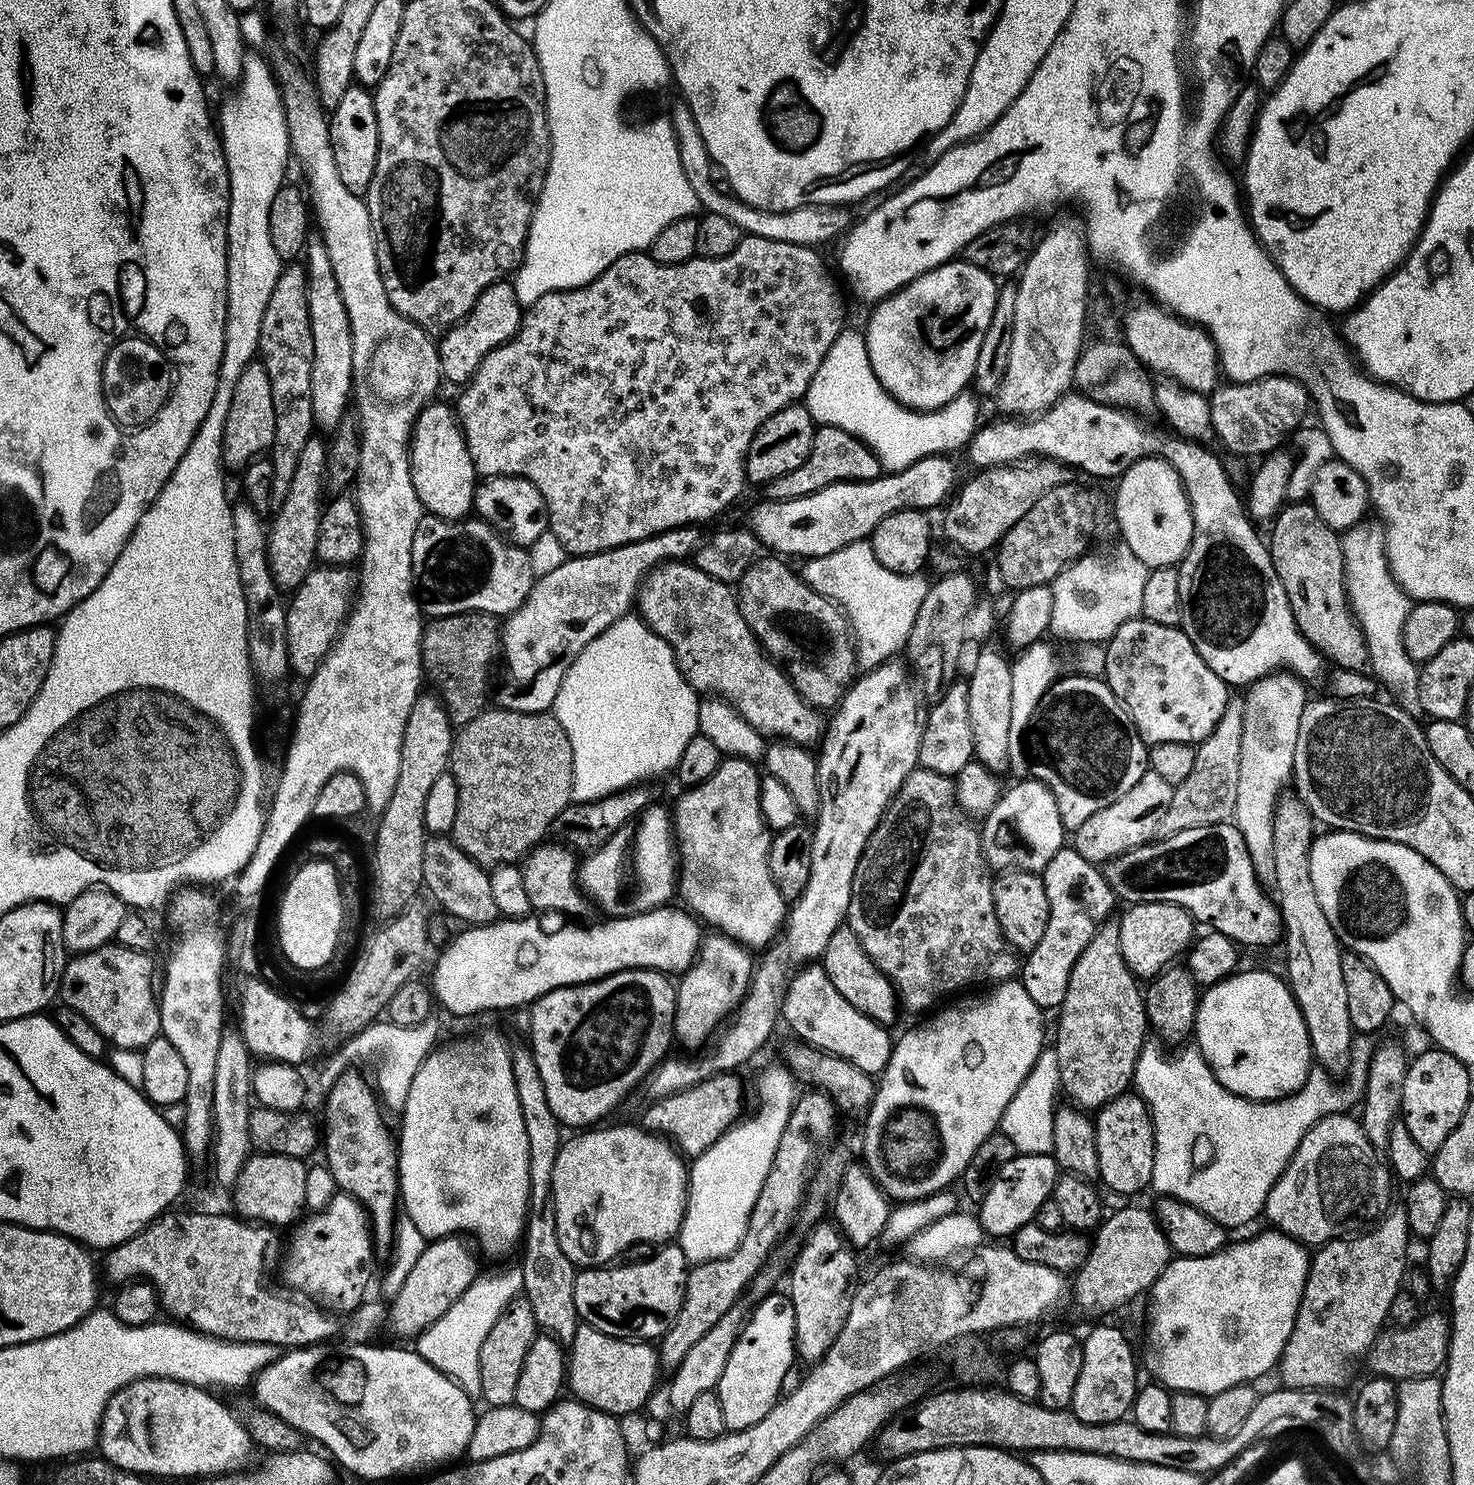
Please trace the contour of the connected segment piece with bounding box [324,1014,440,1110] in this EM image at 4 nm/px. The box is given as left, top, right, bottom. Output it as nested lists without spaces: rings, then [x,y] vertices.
[[[430,1015],[425,1022],[414,1027],[398,1027],[387,1020],[373,1021],[362,1031],[349,1037],[344,1042],[345,1045],[329,1060],[324,1068],[325,1085],[332,1085],[342,1073],[356,1066],[359,1060],[373,1060],[376,1063],[374,1088],[383,1107],[403,1109],[406,1098],[410,1094],[410,1082],[414,1082],[414,1074],[439,1041],[440,1022],[437,1018],[437,1015]]]

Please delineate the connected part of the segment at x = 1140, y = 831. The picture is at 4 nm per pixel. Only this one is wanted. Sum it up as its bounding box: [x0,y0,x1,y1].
[1074,770,1173,865]

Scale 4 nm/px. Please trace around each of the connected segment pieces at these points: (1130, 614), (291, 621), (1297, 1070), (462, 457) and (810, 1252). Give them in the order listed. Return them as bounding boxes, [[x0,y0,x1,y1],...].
[[1048,546,1150,644],[286,566,358,678],[1194,971,1314,1100],[412,402,478,522],[786,1223,857,1366]]

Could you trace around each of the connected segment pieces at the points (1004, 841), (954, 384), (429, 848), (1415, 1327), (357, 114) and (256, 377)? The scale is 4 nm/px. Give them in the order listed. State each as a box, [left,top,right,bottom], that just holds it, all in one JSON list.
[[980,778,1066,874],[863,258,997,412],[422,834,498,926],[1366,1312,1452,1382],[328,86,378,197],[224,362,274,469]]

